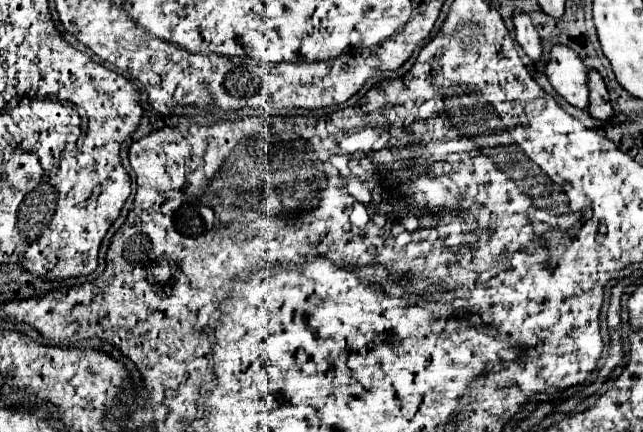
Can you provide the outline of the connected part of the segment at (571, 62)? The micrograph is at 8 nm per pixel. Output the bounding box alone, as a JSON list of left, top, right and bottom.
[546,45,588,109]

